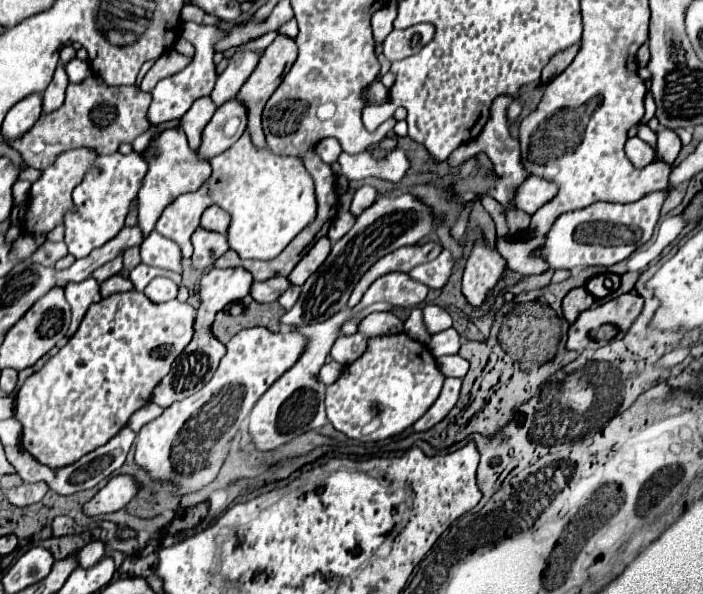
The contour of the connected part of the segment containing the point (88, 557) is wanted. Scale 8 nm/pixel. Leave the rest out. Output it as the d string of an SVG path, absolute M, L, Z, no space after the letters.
M93 540L87 546L83 546L83 552L79 554L79 566L91 566L93 562L101 560L101 556L109 554L111 550L103 540Z

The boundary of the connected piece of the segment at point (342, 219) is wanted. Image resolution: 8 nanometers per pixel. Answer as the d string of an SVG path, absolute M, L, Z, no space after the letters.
M339 210L327 236L331 238L331 242L337 242L339 238L343 238L353 228L353 224L355 224L355 218L353 218L351 210Z

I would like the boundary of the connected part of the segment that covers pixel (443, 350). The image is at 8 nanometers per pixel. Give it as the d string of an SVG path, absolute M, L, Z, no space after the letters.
M449 328L445 332L430 336L428 345L429 352L433 352L435 358L441 358L445 354L457 354L461 342L459 342L459 334L455 332L455 328Z

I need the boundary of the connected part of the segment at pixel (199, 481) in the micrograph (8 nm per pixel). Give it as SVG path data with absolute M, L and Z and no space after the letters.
M255 326L255 328L245 328L239 334L235 334L227 342L227 354L223 356L215 376L197 394L193 394L185 400L173 402L169 408L163 410L163 414L159 418L155 418L153 422L149 422L141 428L137 450L135 450L135 462L139 466L143 466L151 474L151 478L177 482L179 494L187 494L187 492L199 490L205 484L209 484L217 476L217 472L227 456L229 440L241 428L241 422L249 416L253 404L265 394L265 390L285 370L289 370L289 366L293 366L293 362L297 362L297 354L301 354L303 348L305 348L305 338L295 332L271 332L263 326Z

